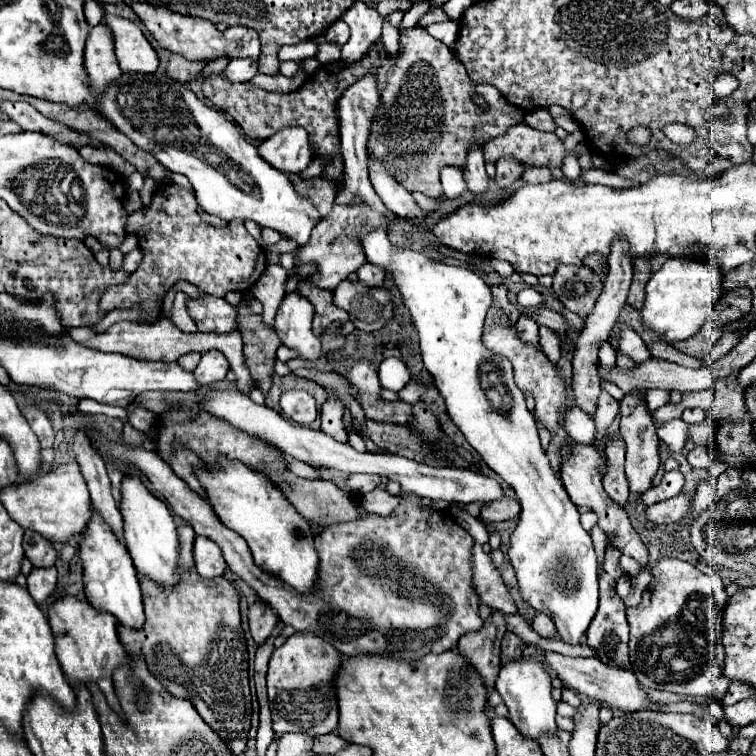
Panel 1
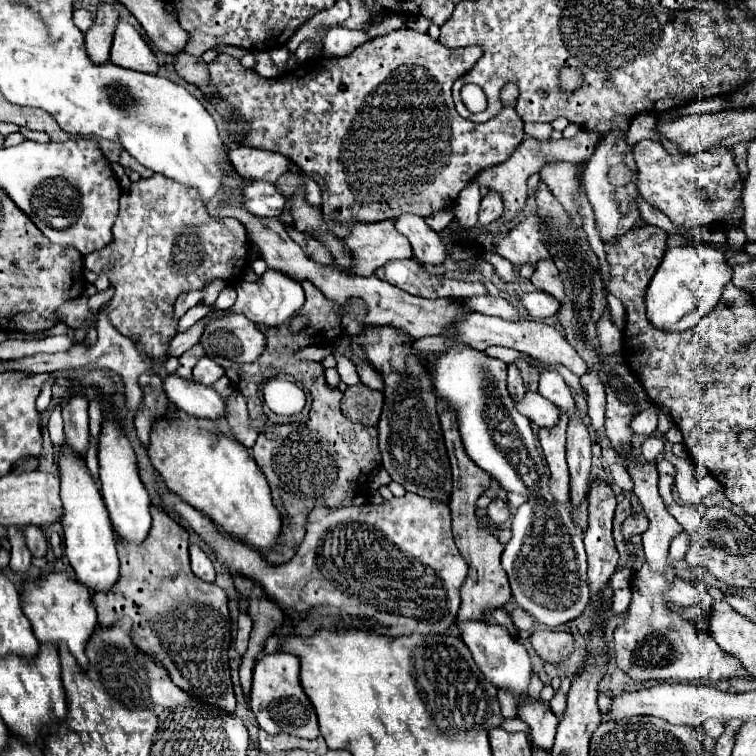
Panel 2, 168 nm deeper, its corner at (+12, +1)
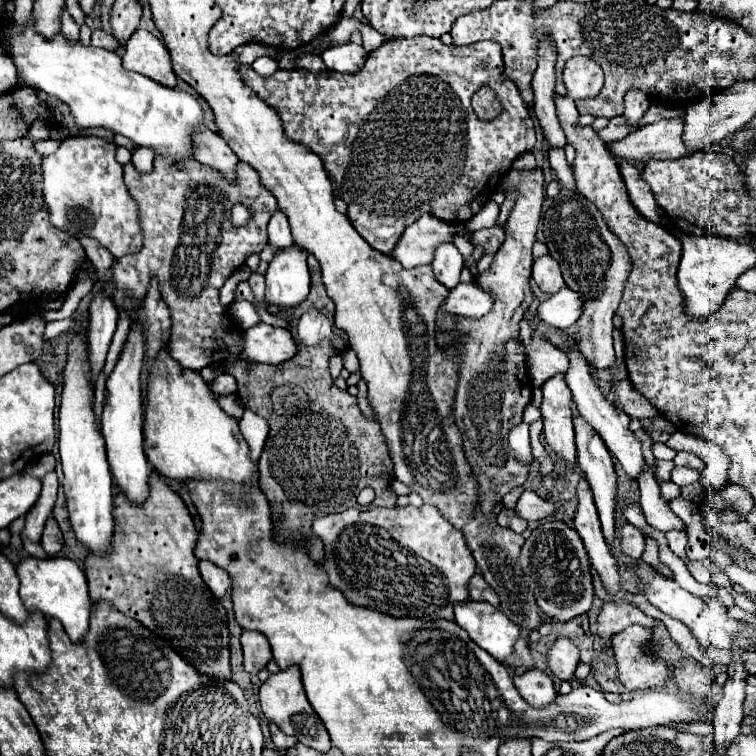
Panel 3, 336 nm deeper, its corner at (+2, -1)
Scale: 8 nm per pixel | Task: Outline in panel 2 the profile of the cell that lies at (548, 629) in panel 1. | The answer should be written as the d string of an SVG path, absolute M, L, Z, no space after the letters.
M536 630L530 636L530 642L536 650L536 654L544 662L564 662L574 652L574 638L568 632L562 630Z

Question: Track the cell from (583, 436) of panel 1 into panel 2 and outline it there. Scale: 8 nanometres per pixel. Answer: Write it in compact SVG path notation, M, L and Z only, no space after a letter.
M530 390L524 394L520 402L516 402L516 410L536 426L554 426L560 414L560 408L556 404Z

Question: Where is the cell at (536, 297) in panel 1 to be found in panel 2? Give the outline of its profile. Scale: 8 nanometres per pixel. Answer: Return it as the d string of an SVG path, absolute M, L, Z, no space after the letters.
M544 292L524 294L522 296L522 306L528 310L528 314L532 318L538 318L538 320L556 316L556 312L560 310L560 302L556 298L552 298L550 294L544 294Z

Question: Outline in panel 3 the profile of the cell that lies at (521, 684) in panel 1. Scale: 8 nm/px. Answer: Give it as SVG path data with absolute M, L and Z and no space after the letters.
M468 600L466 604L456 604L454 614L454 620L470 634L470 638L480 648L484 648L500 664L510 666L514 644L520 638L520 628L512 620L508 620L492 604L474 600Z

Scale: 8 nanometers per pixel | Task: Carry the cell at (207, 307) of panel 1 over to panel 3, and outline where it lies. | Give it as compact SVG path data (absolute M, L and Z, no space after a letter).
M258 322L242 332L242 356L252 362L280 364L296 354L290 330Z

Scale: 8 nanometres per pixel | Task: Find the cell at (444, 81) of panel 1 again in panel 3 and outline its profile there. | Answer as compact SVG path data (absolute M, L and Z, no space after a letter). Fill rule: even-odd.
M416 36L416 38L398 38L398 40L386 40L380 48L376 48L374 52L368 54L366 64L360 72L354 74L340 74L334 70L324 70L318 74L306 72L306 70L276 70L272 76L260 76L252 70L252 66L240 66L240 78L246 86L250 86L260 100L264 100L268 106L274 106L274 110L278 112L280 120L282 120L282 128L284 134L292 140L298 142L302 146L306 146L310 152L316 152L322 162L324 162L324 170L328 174L328 178L332 180L332 188L334 188L334 196L342 198L348 204L348 212L346 216L350 218L352 226L356 228L356 232L378 252L390 254L390 250L396 246L396 242L400 240L402 232L406 226L410 226L412 222L416 222L422 214L432 214L436 218L442 218L446 222L468 222L496 192L498 182L502 180L502 176L512 168L512 162L524 154L530 152L534 148L536 136L534 136L534 122L530 118L530 112L526 110L526 104L522 100L522 96L512 96L512 100L508 100L510 92L508 92L508 84L502 78L502 52L500 52L500 44L490 42L490 40L482 40L478 44L470 44L470 46L446 46L440 38L428 38L428 36ZM488 84L490 88L494 88L498 92L498 98L502 100L502 114L494 120L494 122L480 122L470 106L470 96L482 86Z

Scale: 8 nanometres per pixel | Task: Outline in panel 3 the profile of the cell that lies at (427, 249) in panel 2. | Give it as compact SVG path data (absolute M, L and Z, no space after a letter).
M450 242L440 244L434 252L434 260L432 260L432 268L436 278L446 284L448 288L454 288L460 282L460 270L464 266L464 258L458 252L458 248Z

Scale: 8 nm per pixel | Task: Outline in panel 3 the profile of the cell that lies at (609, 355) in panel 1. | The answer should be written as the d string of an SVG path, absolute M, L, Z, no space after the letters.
M550 254L534 260L532 278L534 278L536 286L538 286L542 292L548 292L548 294L554 294L554 292L558 292L560 288L566 286L564 280L562 280L560 268L558 268L558 262L556 262Z

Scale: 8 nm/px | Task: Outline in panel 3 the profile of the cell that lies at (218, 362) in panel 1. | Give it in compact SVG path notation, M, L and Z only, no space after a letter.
M226 372L218 374L216 380L212 382L212 390L216 394L234 394L236 392L236 380L234 380L234 376L230 376Z

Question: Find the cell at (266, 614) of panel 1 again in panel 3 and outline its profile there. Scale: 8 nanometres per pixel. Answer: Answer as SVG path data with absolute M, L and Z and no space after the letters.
M256 630L242 632L242 650L244 650L244 670L250 674L258 674L258 670L264 668L272 658L266 636Z

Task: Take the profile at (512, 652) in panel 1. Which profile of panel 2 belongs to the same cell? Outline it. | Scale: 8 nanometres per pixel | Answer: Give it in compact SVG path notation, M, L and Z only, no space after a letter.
M498 608L498 610L486 610L486 614L488 614L488 622L494 622L494 624L500 624L500 626L504 626L514 638L517 638L517 630L510 620L510 616L508 616L508 612L504 610L504 608Z

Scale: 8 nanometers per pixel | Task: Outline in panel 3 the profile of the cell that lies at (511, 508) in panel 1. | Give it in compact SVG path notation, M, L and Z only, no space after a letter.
M524 492L524 494L520 496L520 500L516 502L516 506L514 506L516 516L520 516L520 518L526 520L526 522L544 520L544 518L550 516L552 510L554 510L554 504L542 500L542 498L540 498L538 494L534 494L534 492Z

